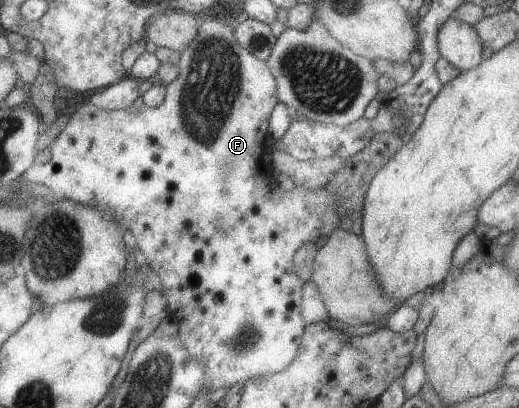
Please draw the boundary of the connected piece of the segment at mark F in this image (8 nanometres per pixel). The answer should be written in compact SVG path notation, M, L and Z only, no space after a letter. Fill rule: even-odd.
M211 16L204 17L198 35L179 53L177 63L179 71L174 82L167 86L167 98L160 107L152 108L146 102L139 100L135 105L126 109L106 110L98 108L90 102L82 105L72 116L66 129L52 147L51 160L46 163L37 163L32 166L24 176L24 181L46 186L56 196L64 196L77 204L94 206L106 214L112 214L123 230L128 230L136 239L138 253L153 267L153 271L159 276L163 286L163 294L169 303L169 315L177 325L177 338L186 346L190 355L206 366L203 389L215 391L216 389L232 387L237 382L244 382L256 376L282 372L294 358L305 322L300 316L301 289L303 282L296 276L292 266L292 256L298 246L304 242L314 242L319 245L321 239L330 236L334 228L339 228L340 218L336 214L338 198L334 190L330 188L294 188L281 191L276 184L276 179L270 171L270 162L260 160L260 154L264 152L262 146L271 145L268 133L268 116L278 103L274 78L264 61L257 60L248 50L244 50L234 40L234 30L228 24L216 22Z

